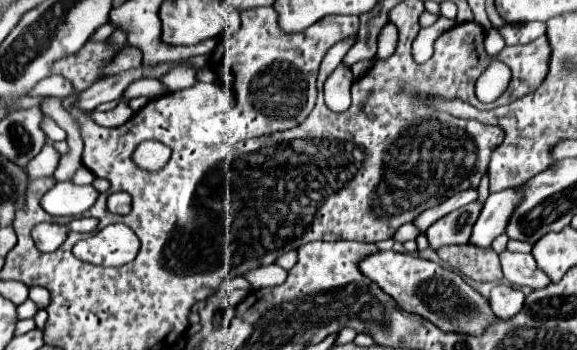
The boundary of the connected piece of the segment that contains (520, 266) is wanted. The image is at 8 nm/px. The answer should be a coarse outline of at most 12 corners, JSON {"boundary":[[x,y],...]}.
{"boundary":[[503,251],[503,277],[511,285],[541,289],[549,277],[531,253]]}

